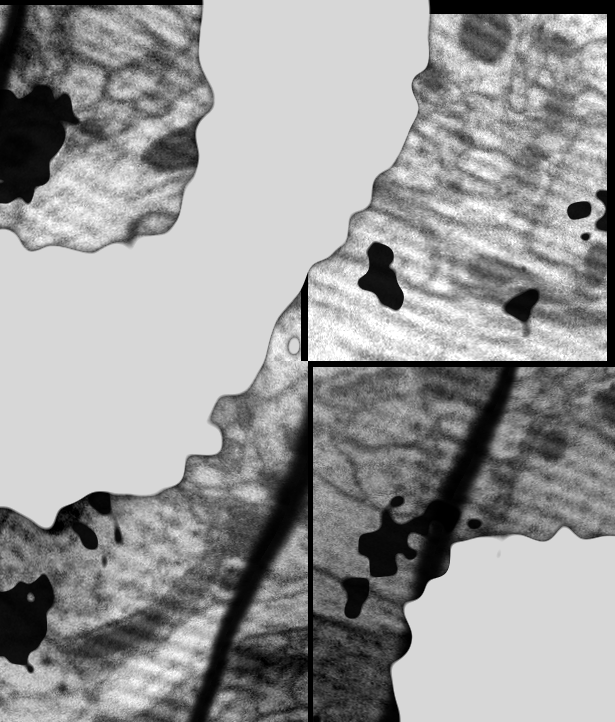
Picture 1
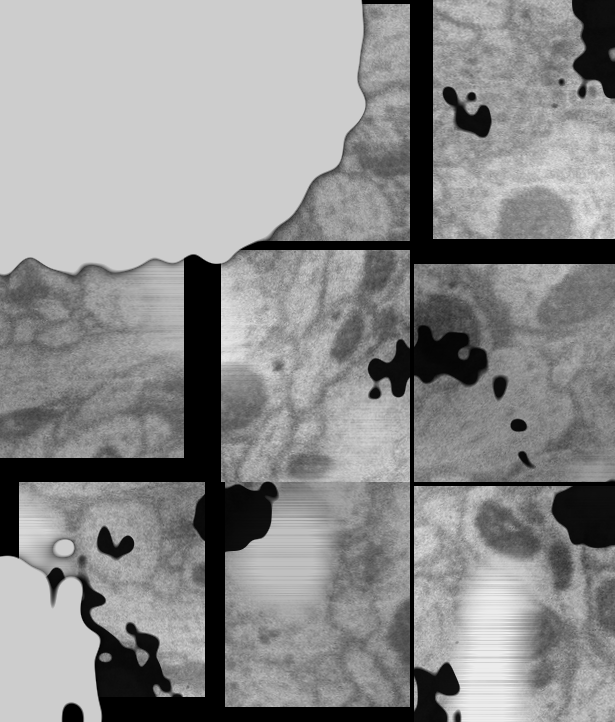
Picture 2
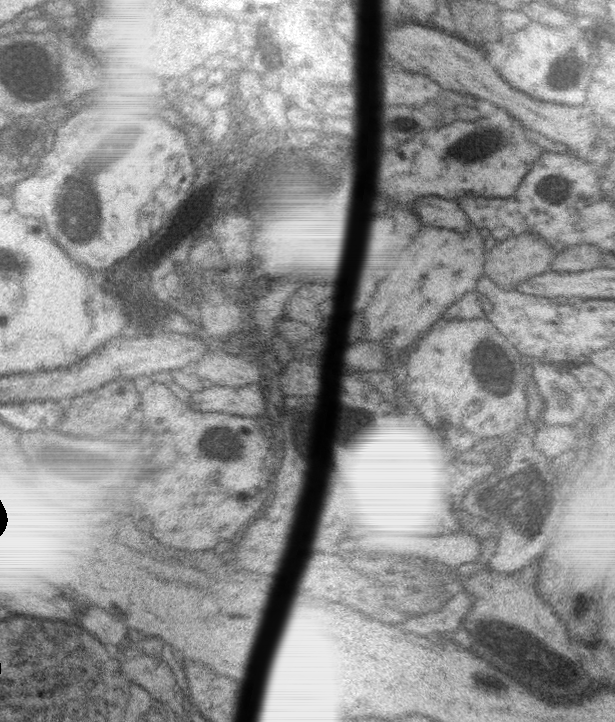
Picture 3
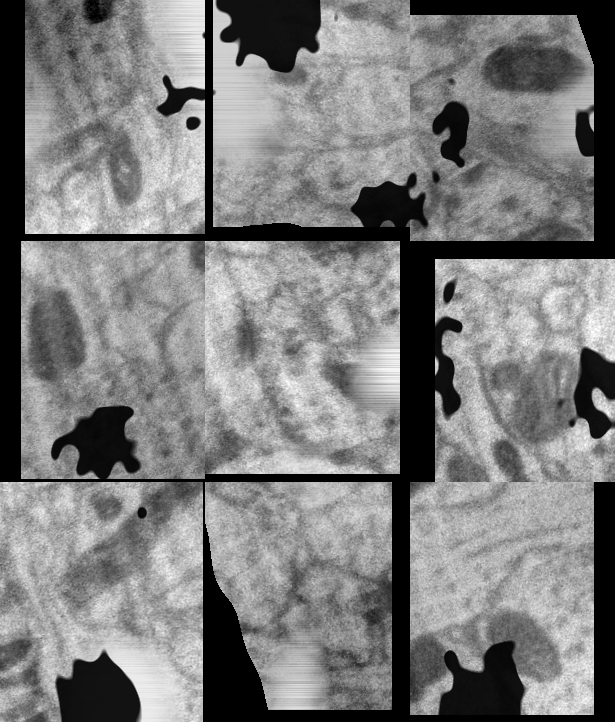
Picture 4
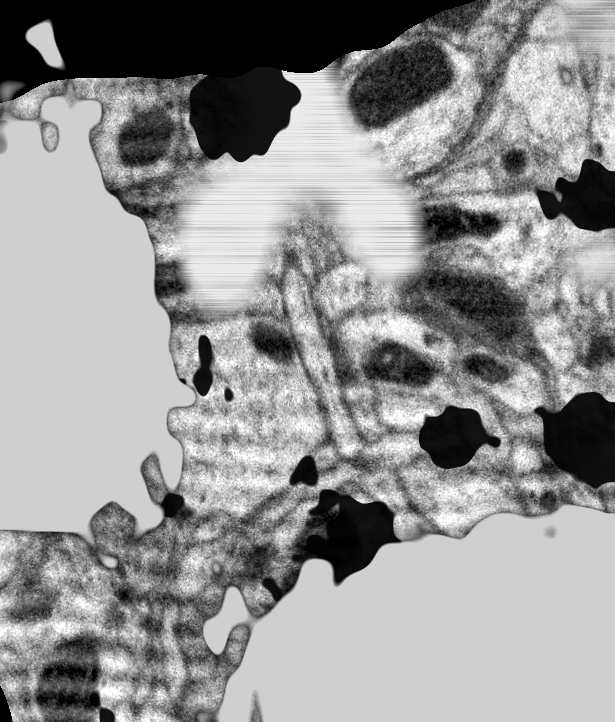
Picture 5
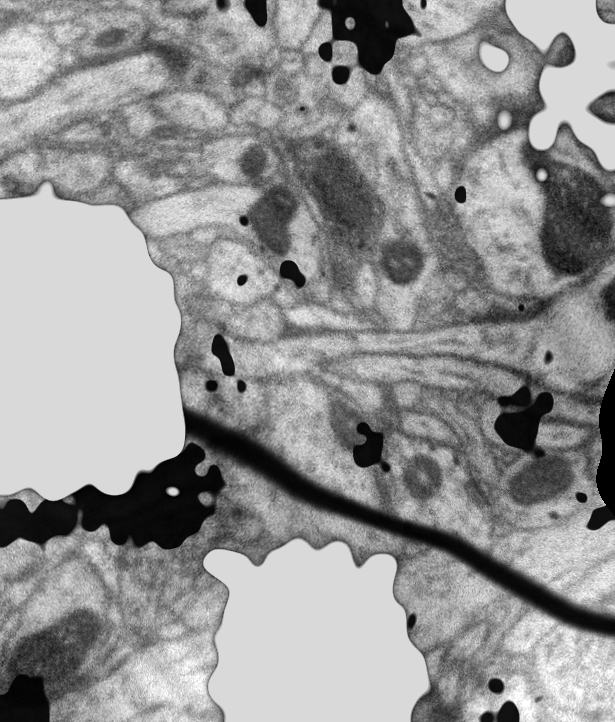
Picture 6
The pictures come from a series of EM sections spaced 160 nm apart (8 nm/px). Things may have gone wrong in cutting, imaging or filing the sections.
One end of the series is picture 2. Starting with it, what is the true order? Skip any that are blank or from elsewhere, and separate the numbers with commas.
2, 4, 5, 6, 3, 1

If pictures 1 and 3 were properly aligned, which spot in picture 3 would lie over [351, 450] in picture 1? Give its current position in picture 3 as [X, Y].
[41, 450]

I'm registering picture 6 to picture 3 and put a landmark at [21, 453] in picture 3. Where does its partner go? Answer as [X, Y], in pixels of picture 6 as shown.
[580, 470]

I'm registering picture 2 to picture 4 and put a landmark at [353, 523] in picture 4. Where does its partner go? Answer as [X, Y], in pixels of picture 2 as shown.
[340, 235]

